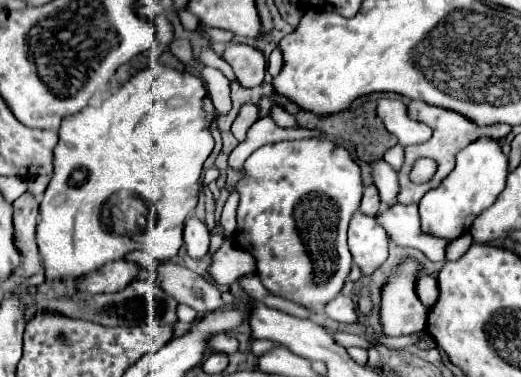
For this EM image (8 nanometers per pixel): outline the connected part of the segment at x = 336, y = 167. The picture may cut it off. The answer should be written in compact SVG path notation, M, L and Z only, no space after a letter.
M310 138L310 140L290 140L290 142L276 142L276 144L266 144L262 148L258 148L244 164L244 178L236 184L236 192L240 194L240 206L238 206L238 230L236 230L236 240L238 240L238 246L240 248L246 248L256 260L258 260L258 278L262 280L262 284L266 286L268 292L276 294L276 296L282 296L282 298L288 298L288 300L294 300L310 310L314 310L316 306L324 306L326 302L330 302L334 296L338 296L338 292L342 290L344 286L344 280L350 272L350 266L352 266L352 256L350 256L350 250L348 250L348 244L346 244L346 230L348 230L348 222L352 218L352 214L358 210L360 206L360 200L362 200L362 192L364 192L364 186L362 186L362 176L360 176L360 166L352 160L350 152L336 144L336 142L330 142L330 140L316 140L316 138Z

